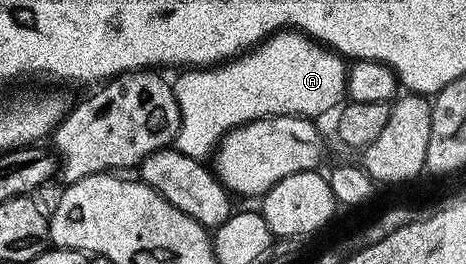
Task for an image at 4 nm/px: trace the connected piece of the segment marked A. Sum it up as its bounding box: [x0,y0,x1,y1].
[172,31,348,159]

